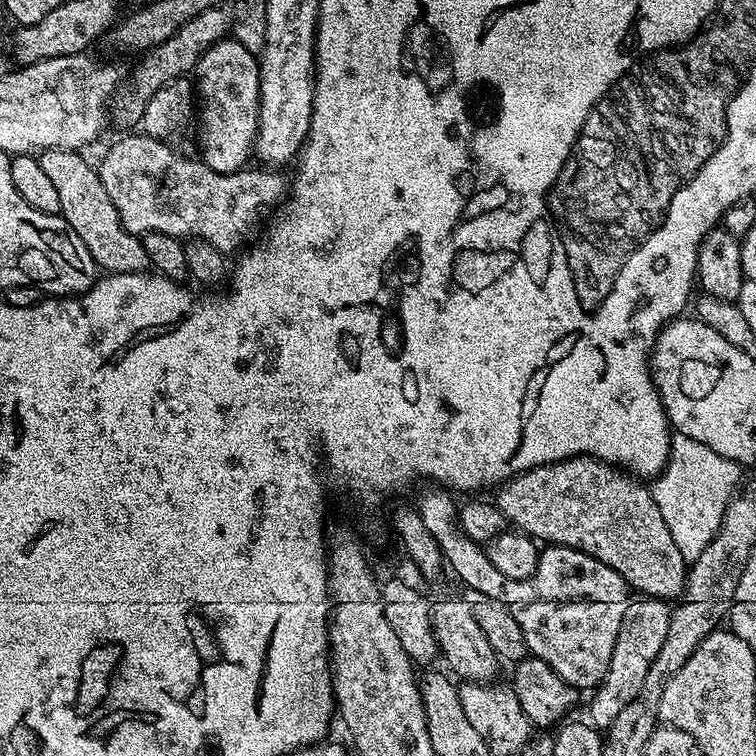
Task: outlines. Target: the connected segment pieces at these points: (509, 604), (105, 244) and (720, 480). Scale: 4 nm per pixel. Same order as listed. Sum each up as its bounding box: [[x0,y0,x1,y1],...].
[[443,538,630,690],[39,148,149,274],[650,432,741,562]]

